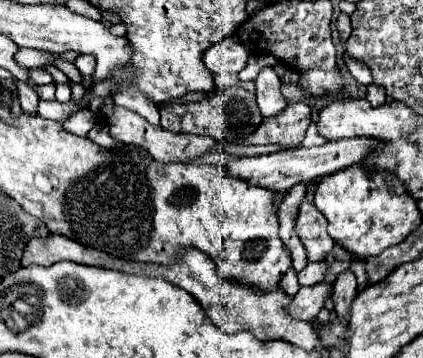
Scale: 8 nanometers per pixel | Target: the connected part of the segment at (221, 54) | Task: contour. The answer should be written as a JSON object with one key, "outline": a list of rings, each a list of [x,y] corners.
{"outline":[[[232,36],[222,38],[218,44],[212,44],[202,54],[204,66],[212,74],[220,74],[220,72],[238,74],[246,66],[248,58],[250,58],[250,52]]]}

